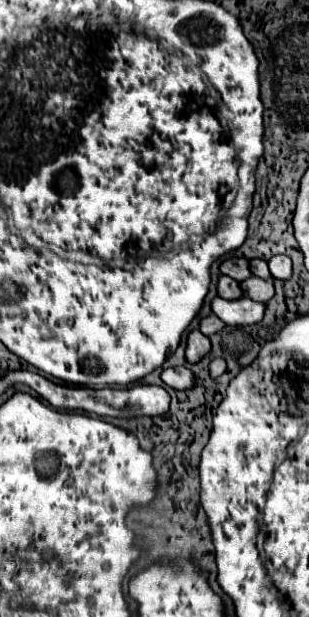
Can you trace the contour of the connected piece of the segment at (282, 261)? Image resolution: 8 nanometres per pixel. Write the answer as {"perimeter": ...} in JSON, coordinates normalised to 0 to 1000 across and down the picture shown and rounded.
{"perimeter":[[[883,415],[871,421],[871,438],[883,451],[935,454],[942,451],[942,418],[935,415]]]}

